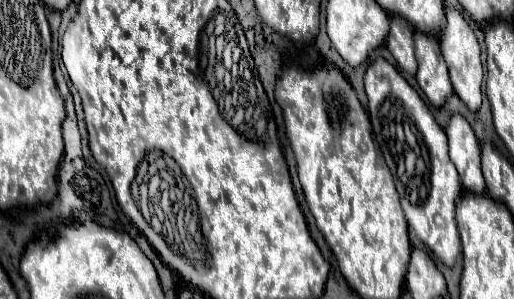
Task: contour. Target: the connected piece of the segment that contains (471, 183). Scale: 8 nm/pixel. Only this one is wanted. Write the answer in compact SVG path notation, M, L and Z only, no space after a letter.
M454 114L446 128L446 136L450 160L458 170L464 190L472 194L484 194L486 184L480 170L480 146L470 124L460 114Z

